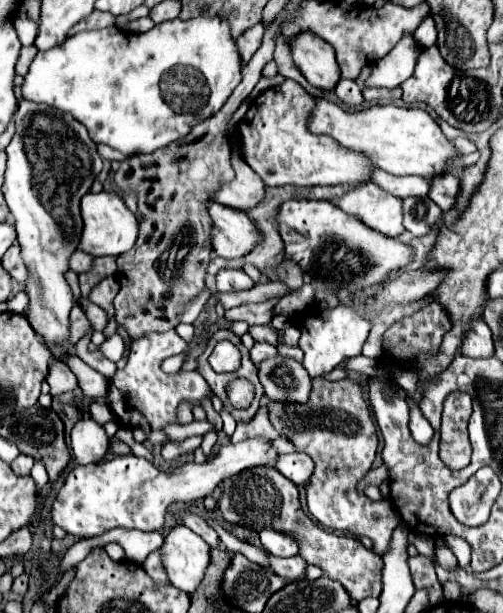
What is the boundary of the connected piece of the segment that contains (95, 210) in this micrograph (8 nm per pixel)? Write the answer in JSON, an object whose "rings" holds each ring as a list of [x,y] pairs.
{"rings":[[[113,191],[87,193],[81,199],[81,215],[83,215],[85,225],[83,225],[79,249],[83,249],[85,253],[89,253],[93,257],[99,257],[99,255],[115,255],[117,257],[135,245],[137,233],[139,233],[139,221],[127,209],[127,205],[119,193],[113,193]]]}

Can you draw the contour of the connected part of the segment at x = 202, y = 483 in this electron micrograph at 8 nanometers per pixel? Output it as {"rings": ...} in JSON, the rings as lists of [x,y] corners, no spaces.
{"rings":[[[255,437],[235,445],[229,443],[221,447],[211,461],[205,461],[201,465],[185,463],[183,467],[173,469],[171,473],[161,473],[153,467],[151,461],[135,455],[75,467],[53,503],[53,523],[77,537],[97,537],[115,527],[157,531],[163,527],[165,511],[171,503],[203,499],[211,495],[215,487],[223,483],[227,477],[233,477],[253,467],[273,467],[277,457],[279,453],[275,451],[269,439]]]}

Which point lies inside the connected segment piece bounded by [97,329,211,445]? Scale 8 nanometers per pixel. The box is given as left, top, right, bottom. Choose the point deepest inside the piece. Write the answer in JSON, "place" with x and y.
{"place":[141,395]}

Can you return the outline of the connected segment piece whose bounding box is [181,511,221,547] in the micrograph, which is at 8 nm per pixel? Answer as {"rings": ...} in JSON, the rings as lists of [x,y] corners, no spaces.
{"rings":[[[185,511],[183,515],[181,515],[181,519],[183,519],[183,525],[187,525],[189,529],[193,529],[199,537],[203,537],[211,547],[219,547],[219,535],[217,535],[217,531],[203,519],[203,517],[199,517],[199,515],[191,515],[189,511]]]}

